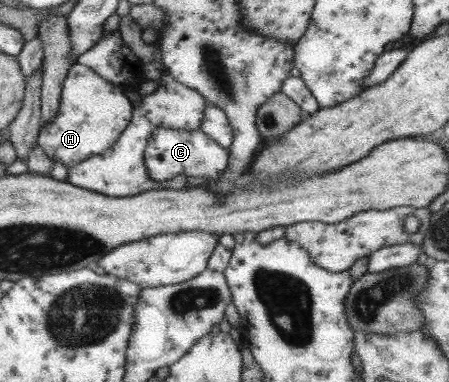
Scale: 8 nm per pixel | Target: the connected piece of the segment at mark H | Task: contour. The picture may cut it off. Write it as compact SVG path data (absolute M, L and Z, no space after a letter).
M77 62L70 65L62 82L59 108L52 121L40 128L37 145L51 160L57 159L68 168L110 149L126 129L133 114L133 104L124 91L123 86L103 80L86 65Z

